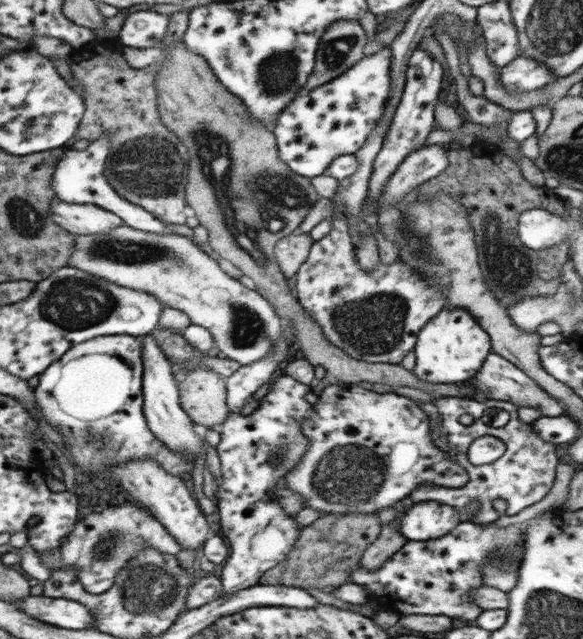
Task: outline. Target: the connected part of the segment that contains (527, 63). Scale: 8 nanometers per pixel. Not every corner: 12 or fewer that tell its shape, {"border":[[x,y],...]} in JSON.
{"border":[[519,56],[502,68],[508,92],[532,91],[556,80],[546,65]]}

